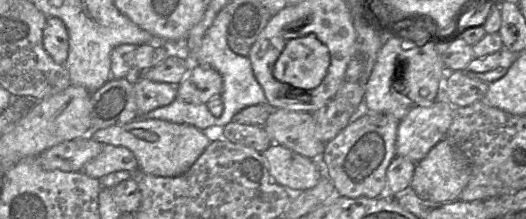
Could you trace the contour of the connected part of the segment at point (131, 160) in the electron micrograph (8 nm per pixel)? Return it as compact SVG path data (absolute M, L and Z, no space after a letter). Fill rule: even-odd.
M104 144L101 153L81 171L89 177L99 179L115 171L135 172L138 169L137 159L128 148Z

